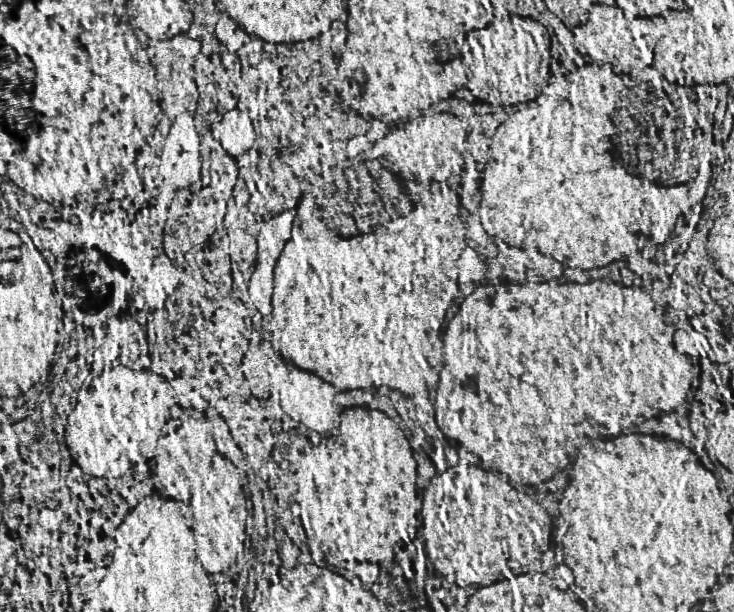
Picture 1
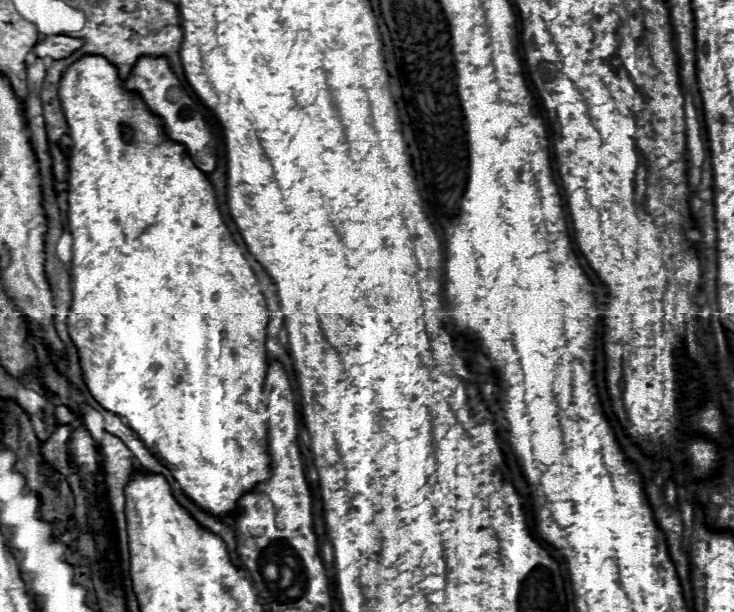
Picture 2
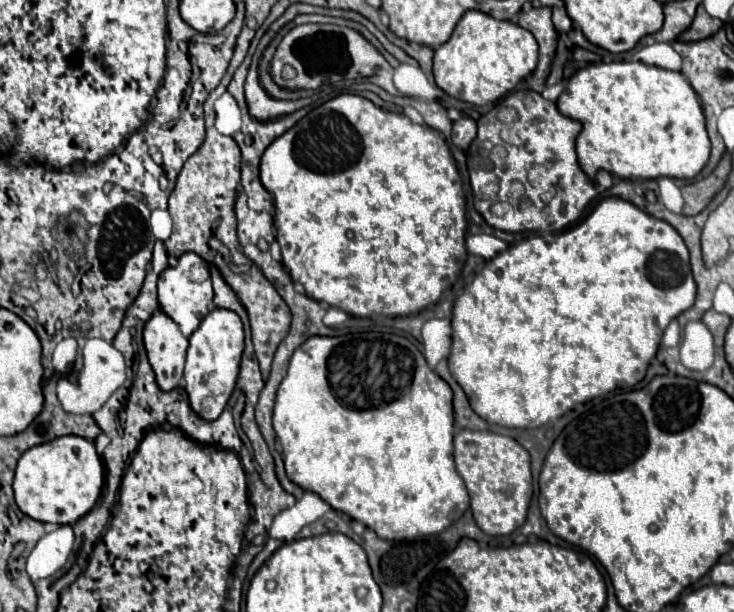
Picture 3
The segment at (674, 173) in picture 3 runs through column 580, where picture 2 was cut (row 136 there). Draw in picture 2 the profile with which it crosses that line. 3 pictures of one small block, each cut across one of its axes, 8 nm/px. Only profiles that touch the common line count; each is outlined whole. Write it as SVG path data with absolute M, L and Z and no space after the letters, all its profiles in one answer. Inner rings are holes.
M82 56L74 64L68 66L60 80L60 106L64 108L64 116L68 120L68 136L72 140L72 148L68 152L68 228L74 238L72 244L72 304L66 318L68 334L78 348L80 366L84 374L84 382L92 394L92 398L108 412L120 416L146 444L152 456L156 456L180 484L184 494L196 502L208 514L222 518L236 510L238 498L242 498L256 482L266 482L270 476L270 456L266 450L266 424L268 424L268 400L264 398L264 380L268 370L266 358L266 328L270 322L266 302L260 290L260 284L244 260L240 248L230 236L226 228L212 184L206 174L198 170L186 150L184 144L170 140L164 134L164 124L156 118L138 94L124 90L122 80L118 76L118 68L104 60L104 56ZM122 126L132 128L132 138L124 140Z

